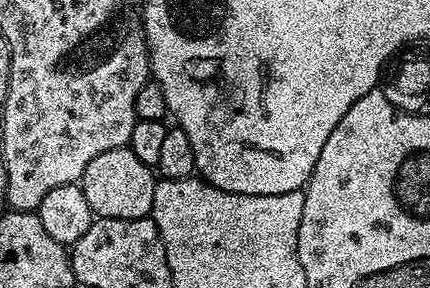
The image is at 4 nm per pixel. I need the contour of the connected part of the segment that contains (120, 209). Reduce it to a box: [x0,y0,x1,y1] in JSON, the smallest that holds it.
[78,148,157,220]

